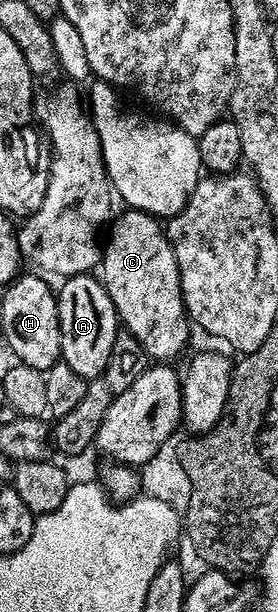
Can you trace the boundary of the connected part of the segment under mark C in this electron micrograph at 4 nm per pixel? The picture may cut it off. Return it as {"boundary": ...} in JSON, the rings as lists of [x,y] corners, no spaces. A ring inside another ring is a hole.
{"boundary":[[[123,209],[118,215],[119,212],[110,224],[111,236],[108,239],[106,236],[105,239],[101,260],[101,282],[107,288],[126,334],[137,337],[137,341],[145,349],[148,360],[175,361],[171,359],[177,358],[187,347],[187,327],[189,328],[189,316],[186,307],[183,306],[177,257],[173,253],[171,242],[167,240],[164,224],[156,216],[134,209]]]}

